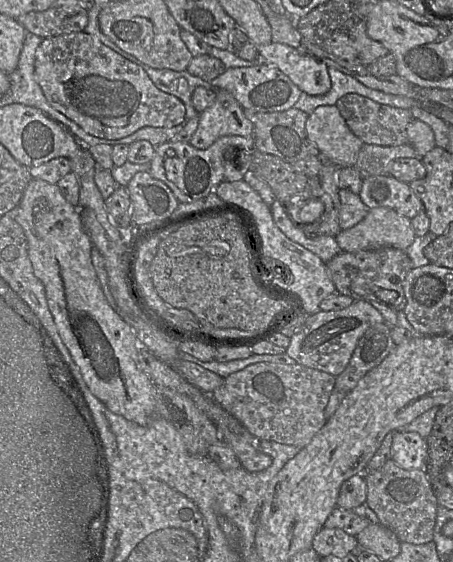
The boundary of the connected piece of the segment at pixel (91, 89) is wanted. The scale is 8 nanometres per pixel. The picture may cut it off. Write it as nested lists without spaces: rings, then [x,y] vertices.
[[[84,31],[43,38],[35,53],[34,78],[41,87],[46,100],[54,109],[74,121],[88,134],[98,138],[119,139],[129,136],[143,127],[168,128],[179,125],[184,120],[185,106],[179,98],[159,90],[142,67],[122,57],[105,46],[97,37]]]

